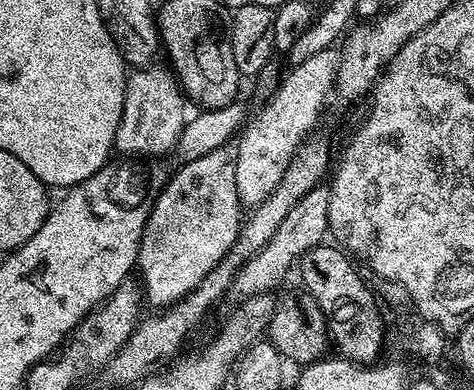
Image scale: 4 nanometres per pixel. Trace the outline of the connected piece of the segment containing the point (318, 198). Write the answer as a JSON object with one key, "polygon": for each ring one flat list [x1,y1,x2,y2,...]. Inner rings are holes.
{"polygon":[[322,183,307,191,295,207,291,207,291,212,287,214,287,219,279,223,279,231,271,235,269,242,261,248,257,254,246,261,233,279,232,292,238,293,238,298,260,297,268,294,269,289,273,289,289,273,289,268,294,268,295,262,303,256,309,249,322,244,329,233,329,208,331,207,331,195,329,185]]}

